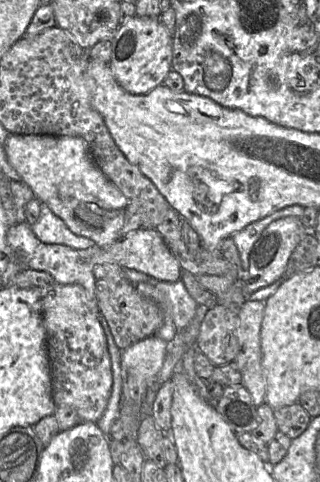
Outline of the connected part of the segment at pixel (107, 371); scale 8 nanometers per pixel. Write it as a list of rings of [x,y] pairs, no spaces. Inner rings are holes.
[[[57,283],[55,288],[42,298],[42,313],[43,313],[44,327],[46,331],[46,341],[48,344],[50,380],[52,385],[53,399],[56,405],[68,405],[74,408],[82,421],[92,421],[96,423],[103,416],[107,408],[113,384],[111,358],[107,346],[106,337],[99,320],[99,308],[97,300],[89,297],[85,289],[78,284],[62,285]]]

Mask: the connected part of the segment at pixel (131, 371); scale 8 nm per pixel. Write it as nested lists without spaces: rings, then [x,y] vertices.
[[[153,334],[121,350],[121,371],[125,380],[128,375],[139,376],[147,383],[156,380],[164,363],[167,344]]]

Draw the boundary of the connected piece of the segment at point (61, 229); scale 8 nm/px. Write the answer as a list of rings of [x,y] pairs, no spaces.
[[[41,203],[39,220],[31,229],[37,238],[46,244],[66,245],[77,251],[95,245],[91,239],[74,234],[45,203]]]

